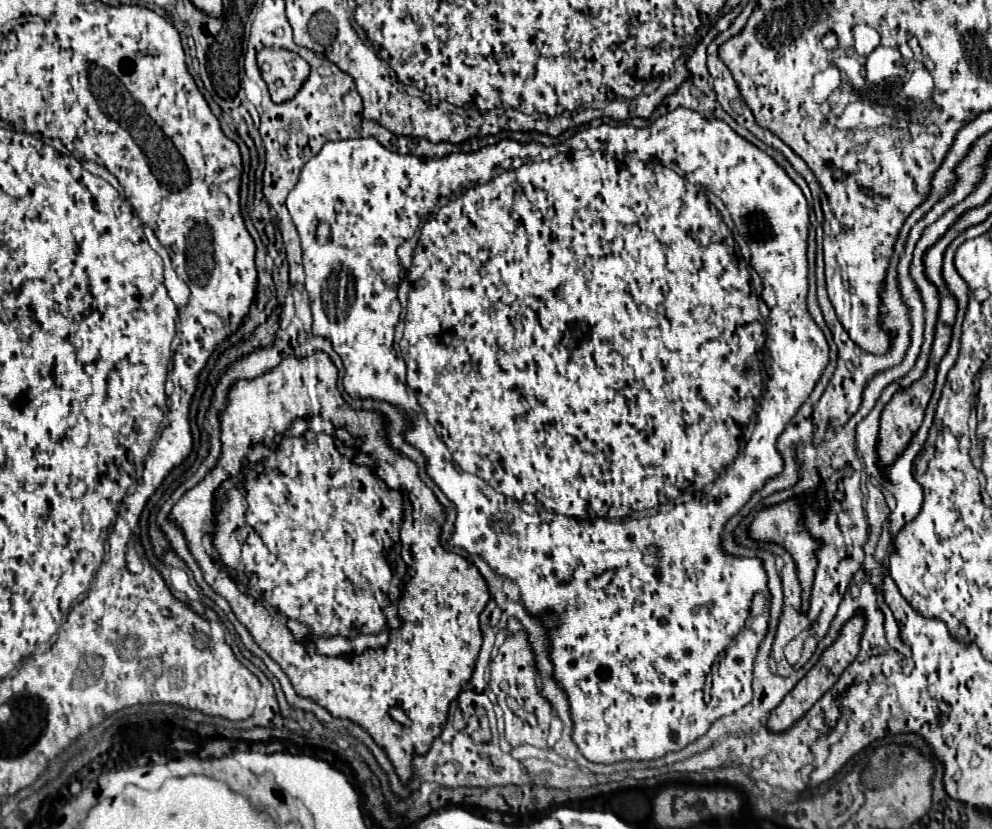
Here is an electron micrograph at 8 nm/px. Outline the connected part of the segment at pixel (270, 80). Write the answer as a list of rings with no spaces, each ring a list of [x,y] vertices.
[[[263,49],[257,53],[257,63],[273,103],[285,103],[293,99],[309,77],[309,63],[287,49]]]

